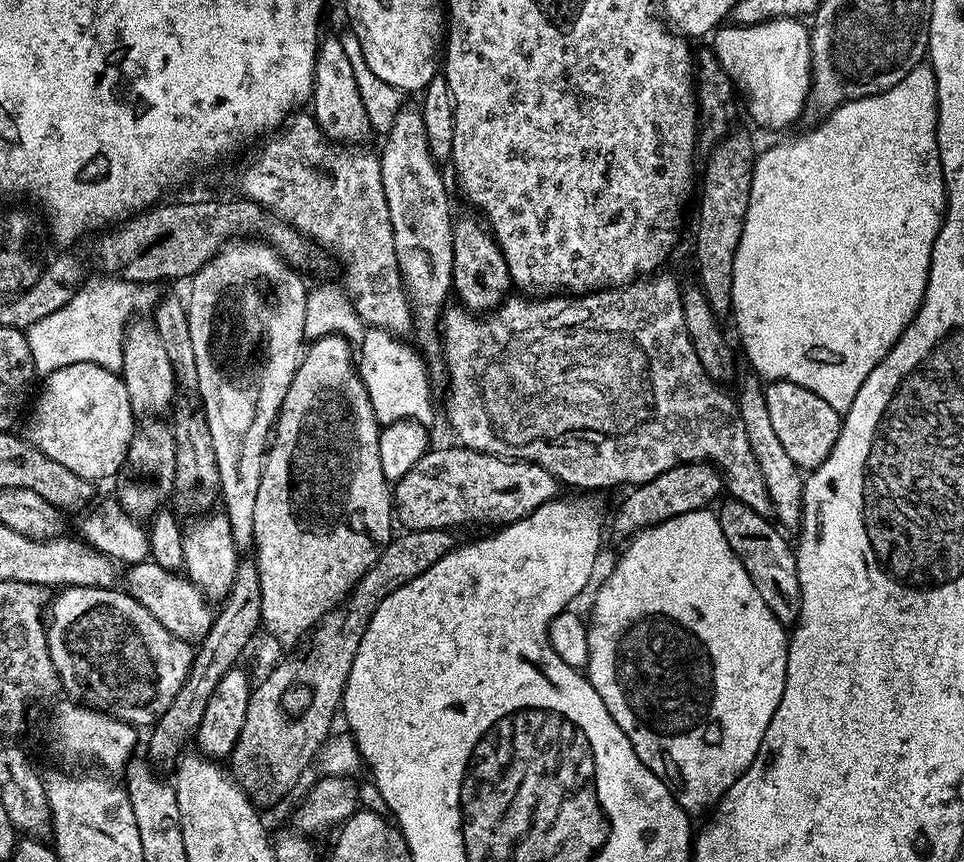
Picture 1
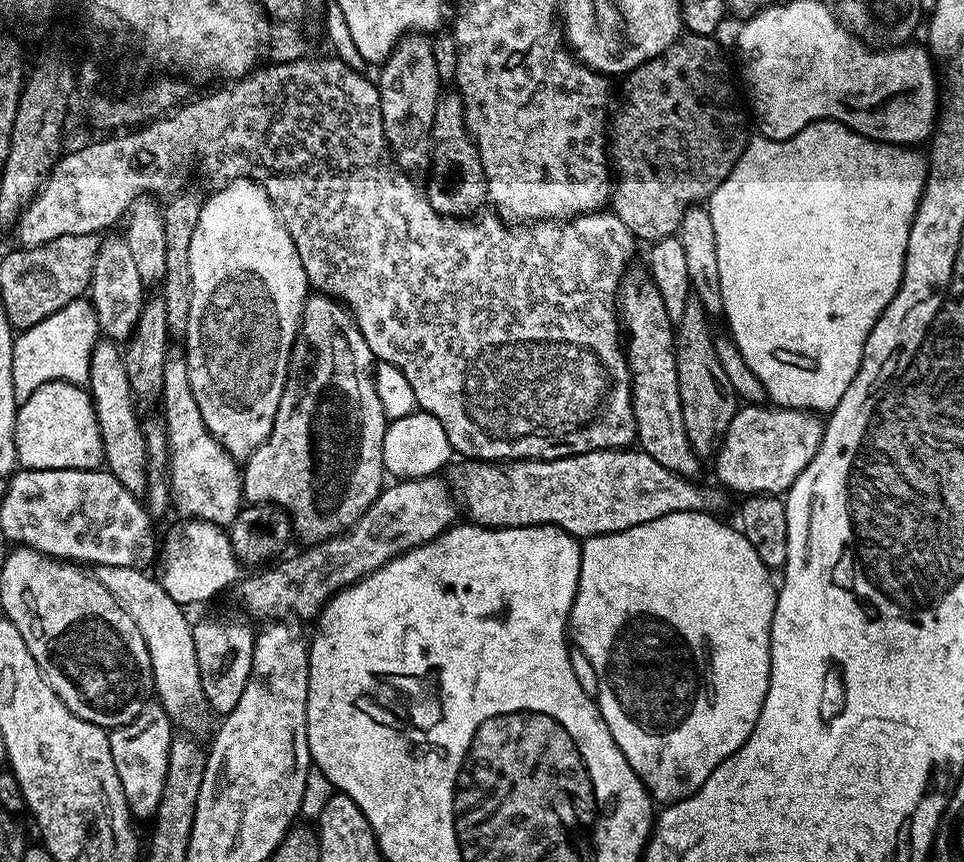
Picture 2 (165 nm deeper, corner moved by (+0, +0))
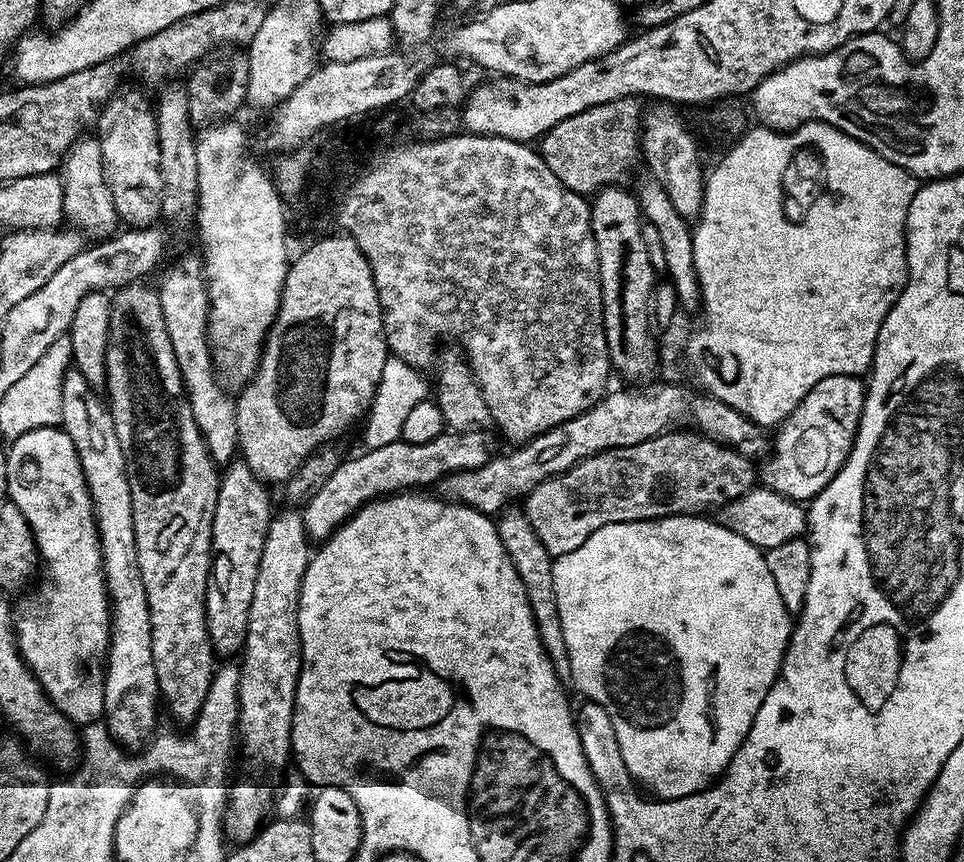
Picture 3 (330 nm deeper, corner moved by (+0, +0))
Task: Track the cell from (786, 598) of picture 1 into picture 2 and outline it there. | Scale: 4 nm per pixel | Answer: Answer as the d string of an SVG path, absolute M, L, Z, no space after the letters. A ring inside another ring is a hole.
M629 271L620 281L618 319L626 333L628 372L632 376L632 413L639 451L679 476L699 477L701 457L690 446L678 394L676 334L662 296L647 271Z

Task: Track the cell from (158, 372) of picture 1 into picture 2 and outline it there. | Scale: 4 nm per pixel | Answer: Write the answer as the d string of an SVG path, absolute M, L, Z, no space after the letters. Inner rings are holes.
M122 238L104 240L96 251L90 285L90 303L96 309L101 333L109 340L127 342L138 326L138 318L146 303L146 285L138 274L138 265L130 255L130 246Z

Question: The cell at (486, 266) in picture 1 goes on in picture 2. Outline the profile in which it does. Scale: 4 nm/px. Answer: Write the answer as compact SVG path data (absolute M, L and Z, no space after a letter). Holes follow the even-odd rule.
M441 91L438 102L434 106L434 126L432 127L432 177L426 183L426 195L430 206L439 216L455 216L472 218L488 200L488 183L484 180L482 158L478 154L478 146L468 132L464 98L459 91Z

